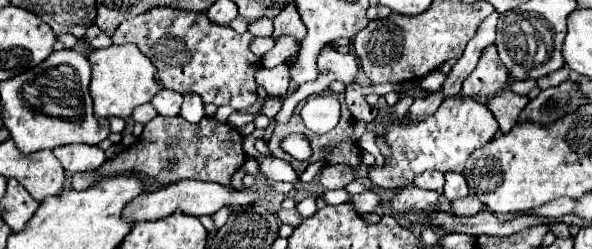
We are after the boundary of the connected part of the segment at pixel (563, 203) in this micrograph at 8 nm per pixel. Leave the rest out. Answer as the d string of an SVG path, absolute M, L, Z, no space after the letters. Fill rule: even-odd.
M559 198L553 200L545 206L537 206L537 210L523 210L521 214L535 214L535 216L547 216L547 218L559 218L565 214L571 214L571 210L575 208L575 200L571 198Z

